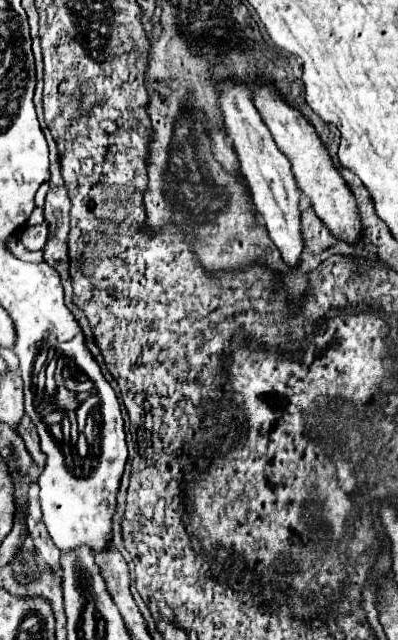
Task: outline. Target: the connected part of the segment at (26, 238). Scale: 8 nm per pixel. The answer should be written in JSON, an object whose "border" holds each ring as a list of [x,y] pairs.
{"border":[[[42,223],[42,225],[36,225],[36,227],[26,227],[22,231],[22,237],[20,239],[22,239],[22,245],[28,251],[40,251],[46,237],[48,237],[48,225]]]}

